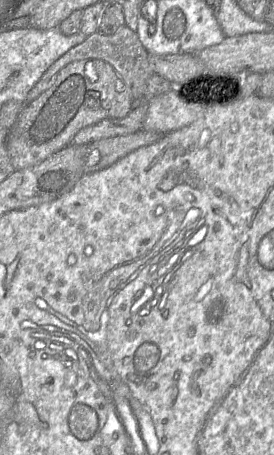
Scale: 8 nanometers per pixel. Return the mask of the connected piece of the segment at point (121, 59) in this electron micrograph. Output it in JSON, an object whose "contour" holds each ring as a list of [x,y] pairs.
{"contour":[[[126,25],[119,28],[112,35],[103,35],[95,32],[88,36],[84,42],[78,44],[63,54],[42,75],[40,80],[33,86],[26,97],[26,103],[35,100],[54,83],[56,76],[69,63],[85,59],[99,59],[109,63],[123,78],[135,101],[147,101],[147,80],[154,73],[149,63],[149,53],[140,42],[137,32],[132,31]]]}

